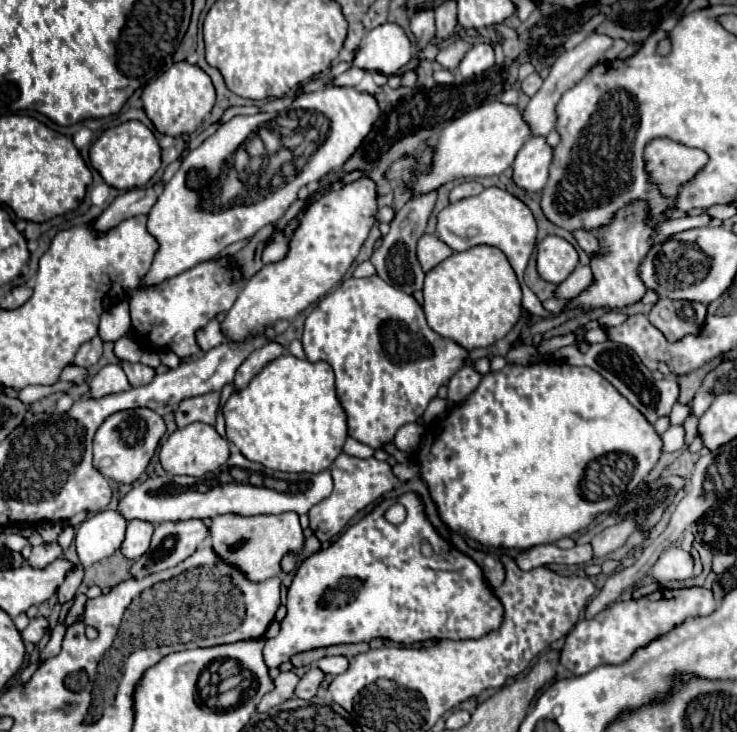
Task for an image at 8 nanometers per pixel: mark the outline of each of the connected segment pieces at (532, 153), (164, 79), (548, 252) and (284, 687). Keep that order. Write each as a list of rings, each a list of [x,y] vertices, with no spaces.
[[[531,137],[517,153],[517,159],[513,161],[511,177],[515,185],[529,193],[541,191],[547,183],[551,157],[553,149],[545,143],[545,137]]]
[[[187,61],[173,63],[161,77],[151,81],[143,89],[143,109],[147,117],[153,121],[155,129],[163,135],[183,135],[183,133],[193,133],[203,117],[211,111],[215,103],[215,87],[211,83],[211,77],[197,65],[191,65]]]
[[[545,237],[537,245],[537,269],[539,275],[549,283],[563,283],[571,271],[579,265],[579,255],[575,247],[563,237]]]
[[[289,671],[289,673],[279,673],[279,677],[273,679],[273,685],[275,685],[273,691],[269,691],[269,693],[261,699],[261,703],[257,705],[257,711],[259,711],[259,713],[265,713],[267,709],[271,709],[271,707],[275,707],[275,705],[281,705],[281,703],[285,703],[287,699],[291,699],[297,681],[299,681],[299,677],[297,677],[293,671]]]

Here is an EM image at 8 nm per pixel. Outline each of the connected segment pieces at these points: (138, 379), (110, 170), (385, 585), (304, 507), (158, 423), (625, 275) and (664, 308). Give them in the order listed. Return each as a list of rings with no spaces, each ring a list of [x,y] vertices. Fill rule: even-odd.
[[[123,361],[121,363],[131,387],[141,387],[141,385],[147,385],[157,373],[153,367],[147,367],[143,363],[129,363],[129,361]]]
[[[127,121],[119,127],[107,129],[91,147],[89,151],[91,165],[101,173],[107,185],[129,191],[137,187],[145,187],[151,177],[161,167],[161,149],[157,143],[157,137],[149,127],[145,127],[141,121]]]
[[[415,493],[381,501],[359,523],[351,525],[329,549],[307,557],[293,577],[285,605],[287,615],[281,621],[279,635],[275,639],[267,639],[263,647],[263,659],[267,667],[279,667],[295,653],[339,643],[369,643],[375,637],[401,645],[413,645],[427,639],[479,639],[497,629],[503,621],[503,607],[491,595],[481,567],[437,535],[423,513],[421,499]],[[393,503],[401,503],[407,509],[407,517],[399,525],[393,525],[385,519],[385,511]],[[425,539],[433,545],[431,557],[421,555],[421,543]]]
[[[231,447],[231,457],[219,469],[205,473],[203,477],[187,475],[163,475],[149,477],[119,501],[117,511],[127,519],[141,519],[151,525],[163,521],[187,521],[187,519],[213,519],[217,515],[261,515],[261,513],[307,513],[313,505],[331,495],[333,479],[329,471],[323,473],[283,473],[253,463],[241,455],[237,447]]]
[[[129,409],[113,413],[97,429],[93,441],[93,467],[113,483],[131,485],[143,475],[163,433],[165,433],[163,417],[151,409]]]
[[[633,203],[625,209],[621,209],[617,219],[611,225],[599,227],[597,237],[601,241],[601,255],[591,257],[591,269],[593,269],[593,283],[575,299],[571,299],[569,307],[585,307],[585,309],[599,309],[599,307],[625,307],[631,303],[641,301],[645,295],[645,285],[637,277],[637,265],[643,261],[647,251],[653,245],[655,231],[647,227],[647,211],[645,203]]]
[[[659,299],[649,313],[651,325],[655,325],[667,341],[681,341],[685,335],[701,333],[705,325],[707,307],[703,303]]]

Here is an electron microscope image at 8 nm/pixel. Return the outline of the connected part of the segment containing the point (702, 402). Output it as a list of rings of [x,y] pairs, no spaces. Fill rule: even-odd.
[[[699,389],[691,401],[691,415],[701,417],[707,411],[707,407],[711,405],[711,401],[713,401],[713,395],[709,395],[705,389]]]

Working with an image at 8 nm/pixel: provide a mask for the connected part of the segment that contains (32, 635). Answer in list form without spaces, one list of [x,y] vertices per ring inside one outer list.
[[[35,617],[29,621],[29,625],[21,631],[21,637],[23,641],[31,641],[31,643],[39,643],[41,637],[45,635],[45,631],[49,629],[49,621],[45,617]]]

